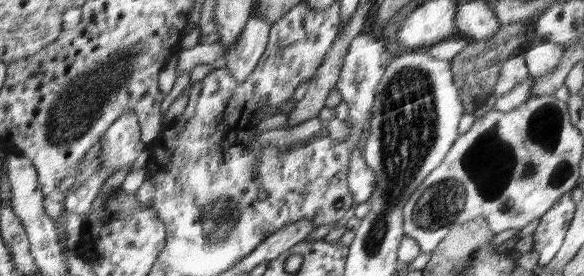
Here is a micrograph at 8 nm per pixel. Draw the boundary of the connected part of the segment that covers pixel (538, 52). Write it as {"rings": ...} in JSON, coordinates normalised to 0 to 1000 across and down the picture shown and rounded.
{"rings":[[[933,138],[933,149],[909,159],[906,178],[896,188],[904,272],[928,279],[943,264],[961,225],[967,178],[967,167],[959,163],[949,141],[938,138]]]}

